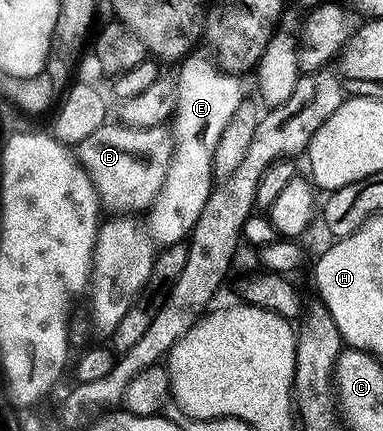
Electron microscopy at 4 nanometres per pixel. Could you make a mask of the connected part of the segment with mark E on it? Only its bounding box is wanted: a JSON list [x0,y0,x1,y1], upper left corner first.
[143,55,243,246]

